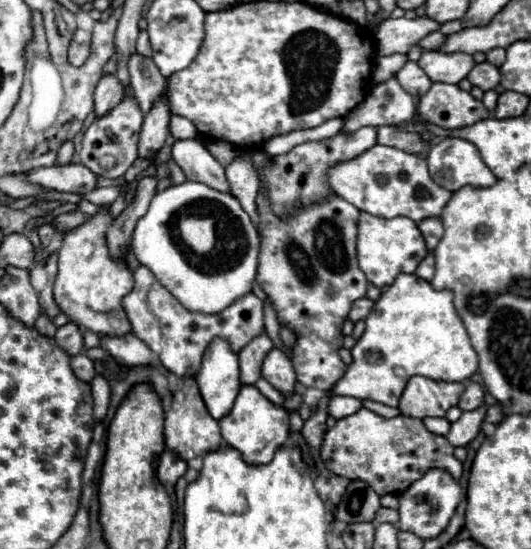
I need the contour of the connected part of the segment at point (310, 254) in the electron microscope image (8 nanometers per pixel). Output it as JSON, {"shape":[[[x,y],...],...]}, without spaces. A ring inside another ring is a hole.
{"shape":[[[259,190],[257,194],[257,210],[259,210],[261,234],[263,234],[257,282],[273,302],[281,326],[287,326],[297,336],[297,342],[291,348],[291,362],[293,362],[297,380],[307,388],[319,388],[327,392],[339,382],[339,378],[343,378],[347,370],[347,366],[339,358],[339,348],[343,346],[341,326],[347,320],[351,304],[363,298],[367,292],[367,278],[357,266],[357,252],[355,252],[359,210],[351,206],[347,200],[339,196],[331,196],[329,200],[323,200],[315,206],[299,208],[295,214],[287,218],[279,218],[271,212],[271,206],[263,190]]]}

